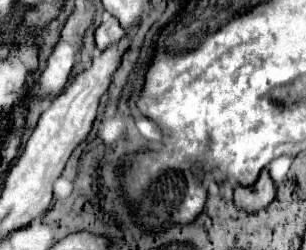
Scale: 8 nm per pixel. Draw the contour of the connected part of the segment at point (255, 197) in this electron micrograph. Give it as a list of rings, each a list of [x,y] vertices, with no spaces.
[[[263,170],[253,186],[237,186],[235,188],[235,206],[245,212],[259,212],[269,206],[275,198],[275,184],[267,170]]]

